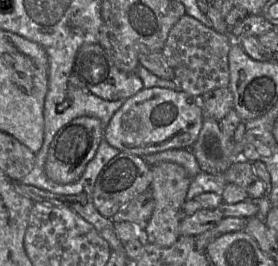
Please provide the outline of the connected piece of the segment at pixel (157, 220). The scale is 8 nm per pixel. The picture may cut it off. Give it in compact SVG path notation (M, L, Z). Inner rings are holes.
M162 162L151 166L152 182L150 191L153 194L155 207L152 216L142 232L145 242L162 247L172 246L181 236L178 210L187 200L187 192L192 177L180 165L172 162Z

